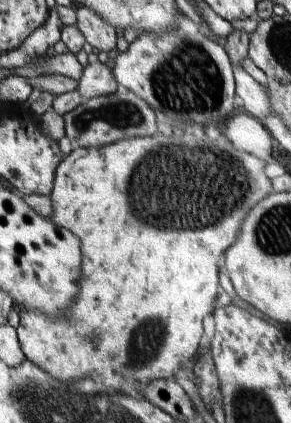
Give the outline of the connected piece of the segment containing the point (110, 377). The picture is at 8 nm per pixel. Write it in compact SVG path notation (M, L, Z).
M154 135L154 137L128 137L116 143L108 143L102 147L78 147L63 158L60 165L56 168L53 181L53 190L49 195L52 201L54 213L52 221L74 235L78 235L83 241L83 274L80 275L80 295L76 295L72 307L64 311L60 317L48 317L38 309L19 310L20 323L17 327L17 336L20 347L25 357L36 363L42 371L47 371L54 379L62 383L72 383L78 379L90 377L92 381L98 383L100 391L112 395L112 393L140 395L144 385L156 379L172 378L173 375L179 375L182 365L190 361L196 351L198 343L202 337L202 323L204 317L212 311L212 305L218 297L218 261L224 257L225 251L232 247L240 223L244 215L267 195L273 193L268 181L268 175L262 173L264 161L259 157L238 151L224 135L212 145L208 141L204 147L188 147L180 137L164 137L164 135Z

